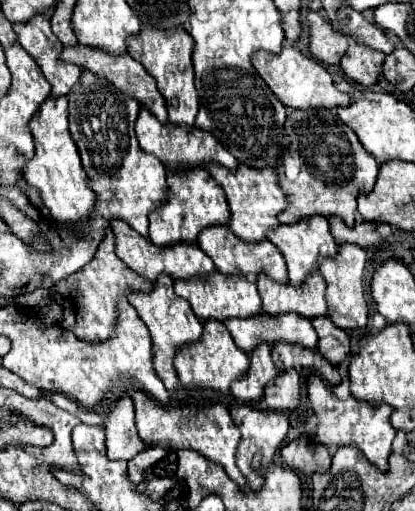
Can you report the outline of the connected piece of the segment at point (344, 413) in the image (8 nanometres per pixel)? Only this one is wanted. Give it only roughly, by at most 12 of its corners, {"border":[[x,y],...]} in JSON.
{"border":[[317,375],[307,397],[329,449],[359,447],[389,469],[393,409],[355,397],[337,399]]}

